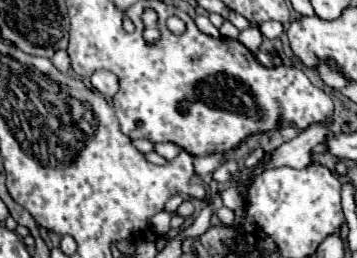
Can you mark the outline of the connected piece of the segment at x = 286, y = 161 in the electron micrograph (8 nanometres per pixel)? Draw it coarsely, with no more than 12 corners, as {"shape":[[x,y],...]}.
{"shape":[[313,124],[281,144],[267,166],[305,168],[311,150],[325,142],[329,128]]}

